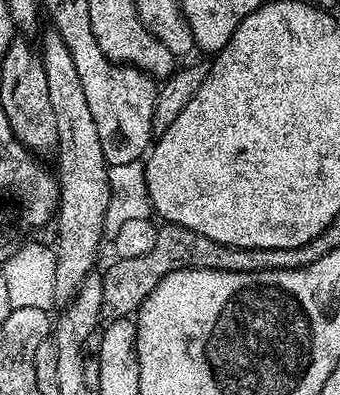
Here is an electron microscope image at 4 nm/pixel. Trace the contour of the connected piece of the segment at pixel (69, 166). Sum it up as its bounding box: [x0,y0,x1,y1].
[40,29,110,301]

